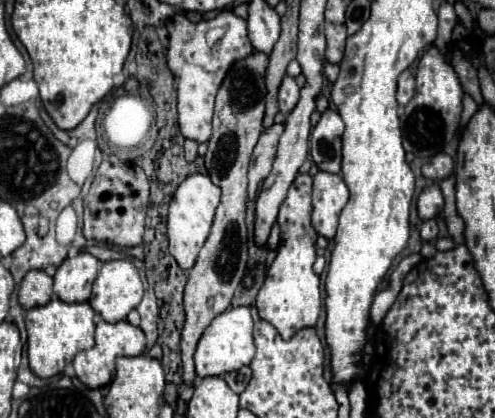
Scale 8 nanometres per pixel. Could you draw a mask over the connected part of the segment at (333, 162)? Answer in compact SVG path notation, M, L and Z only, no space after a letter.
M327 110L319 124L313 128L309 144L311 144L311 160L317 164L321 172L339 174L341 172L341 136L343 136L343 120L335 110Z

